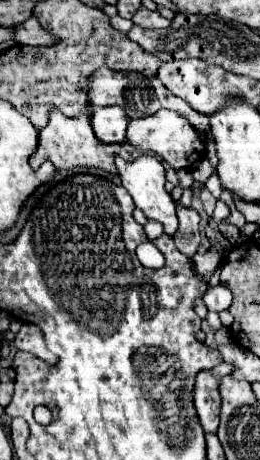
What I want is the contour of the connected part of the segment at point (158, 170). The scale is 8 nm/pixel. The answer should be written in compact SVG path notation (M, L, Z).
M139 155L133 163L125 163L121 157L115 159L117 169L119 169L119 177L121 177L121 185L129 191L129 195L133 197L133 203L137 209L143 211L143 215L147 219L159 221L163 225L163 231L173 237L173 233L177 231L177 215L175 215L175 201L171 199L171 195L165 191L165 169L161 165L161 161L155 155Z

